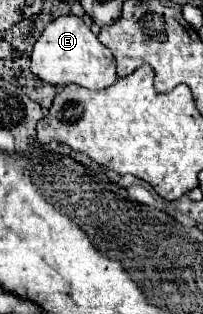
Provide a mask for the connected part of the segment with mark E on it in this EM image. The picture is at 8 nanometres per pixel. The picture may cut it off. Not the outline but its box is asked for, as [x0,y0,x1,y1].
[32,16,116,90]

